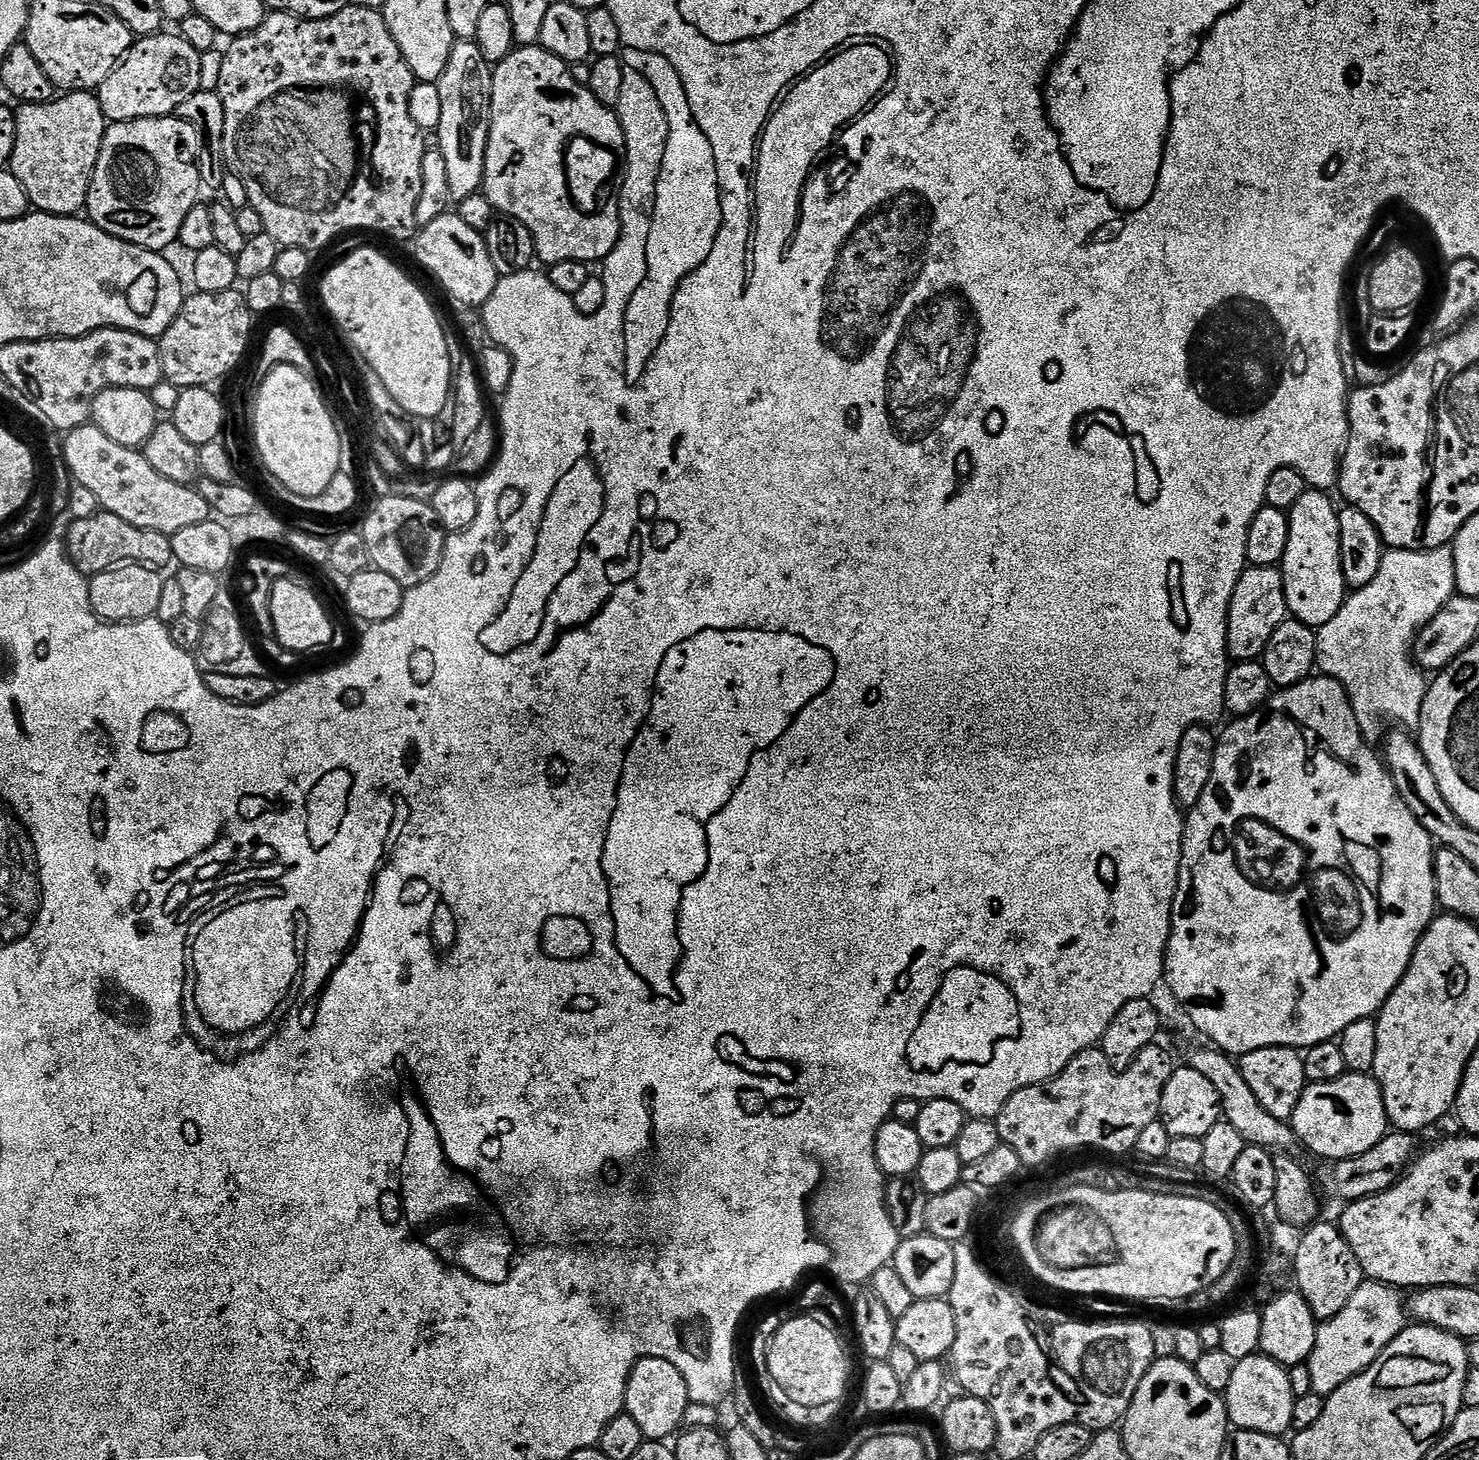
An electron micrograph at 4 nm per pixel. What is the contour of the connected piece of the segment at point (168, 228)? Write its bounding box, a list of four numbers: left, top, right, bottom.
[87,114,201,253]

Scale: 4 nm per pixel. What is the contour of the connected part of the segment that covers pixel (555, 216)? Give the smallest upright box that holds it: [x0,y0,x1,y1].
[482,46,620,264]

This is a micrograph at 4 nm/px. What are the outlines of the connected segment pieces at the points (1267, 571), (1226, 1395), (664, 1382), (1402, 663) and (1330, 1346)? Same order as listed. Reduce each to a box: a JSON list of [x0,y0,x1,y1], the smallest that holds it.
[[1228,565,1290,661],[1222,1354,1298,1437],[624,1356,689,1442],[1316,546,1457,742],[1306,1282,1406,1398]]

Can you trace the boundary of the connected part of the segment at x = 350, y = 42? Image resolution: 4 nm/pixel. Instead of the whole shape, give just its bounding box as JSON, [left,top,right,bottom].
[215,6,424,254]

